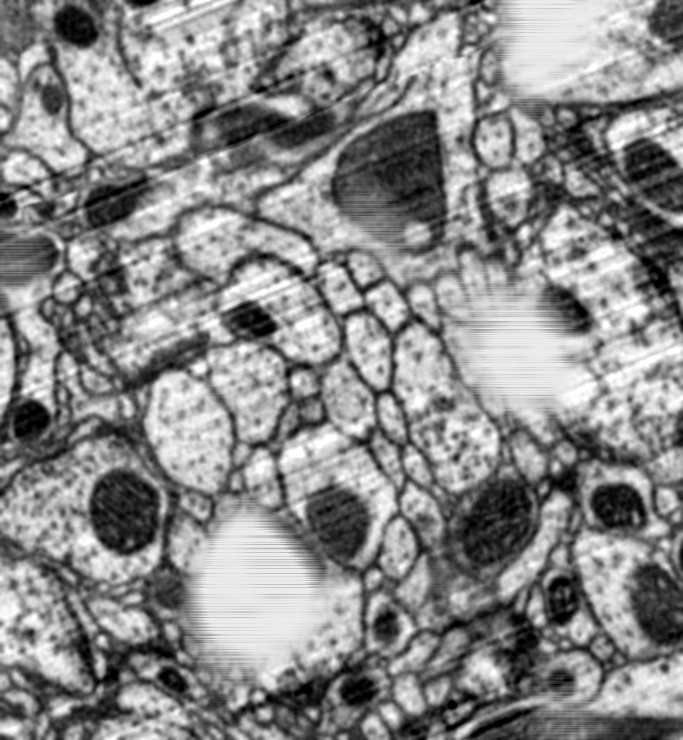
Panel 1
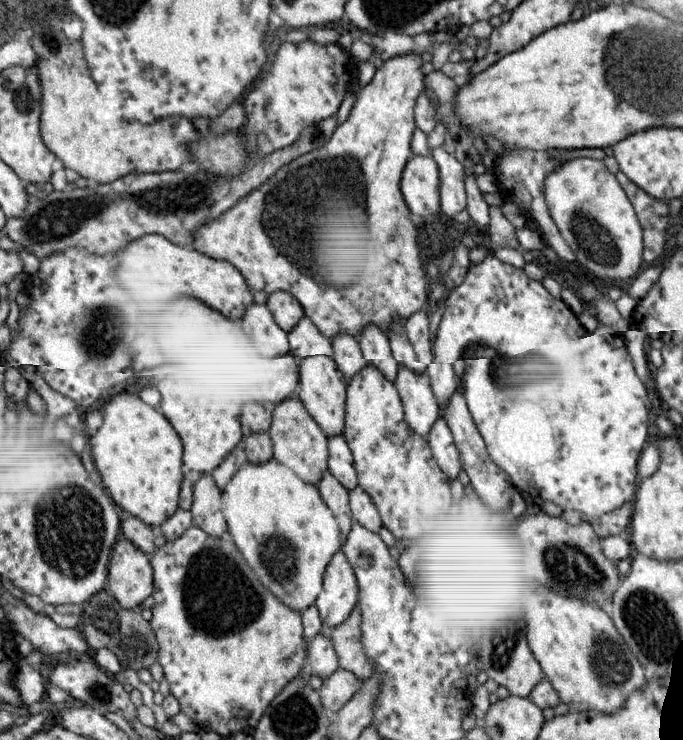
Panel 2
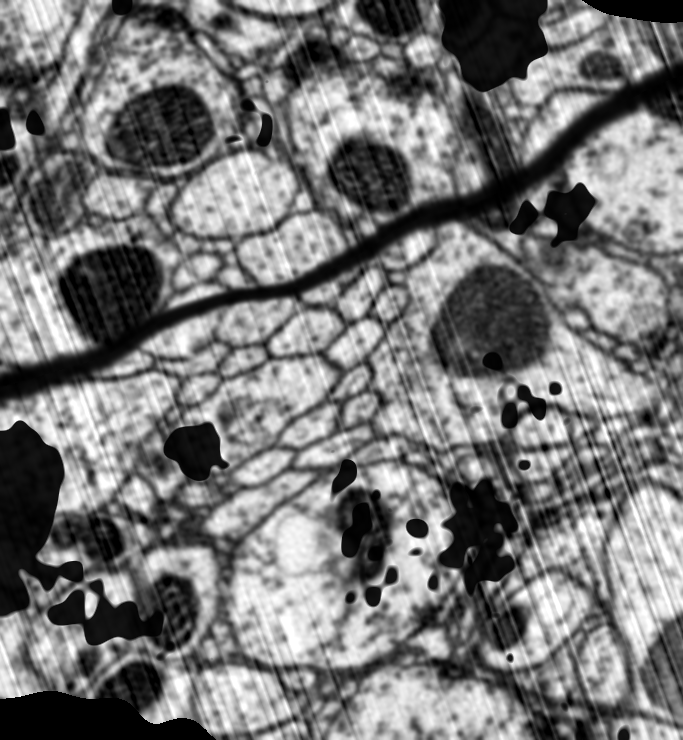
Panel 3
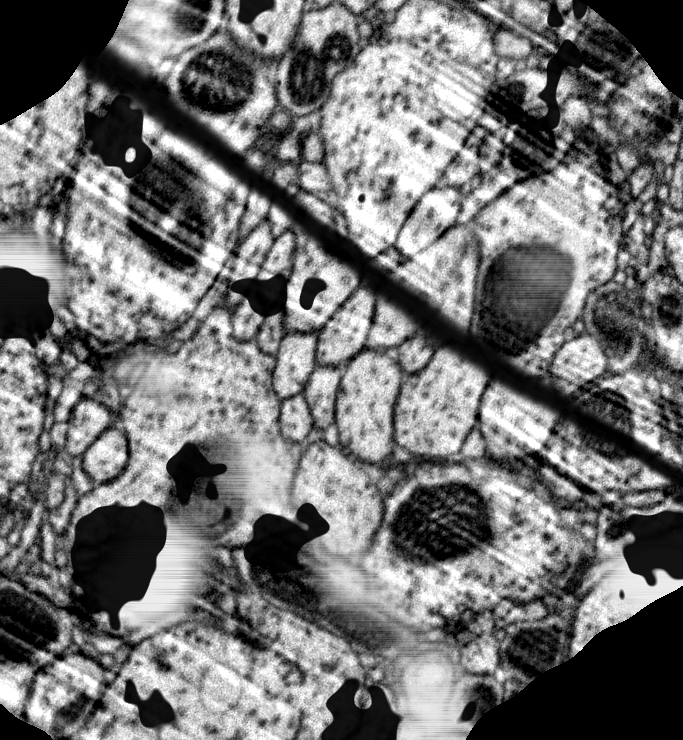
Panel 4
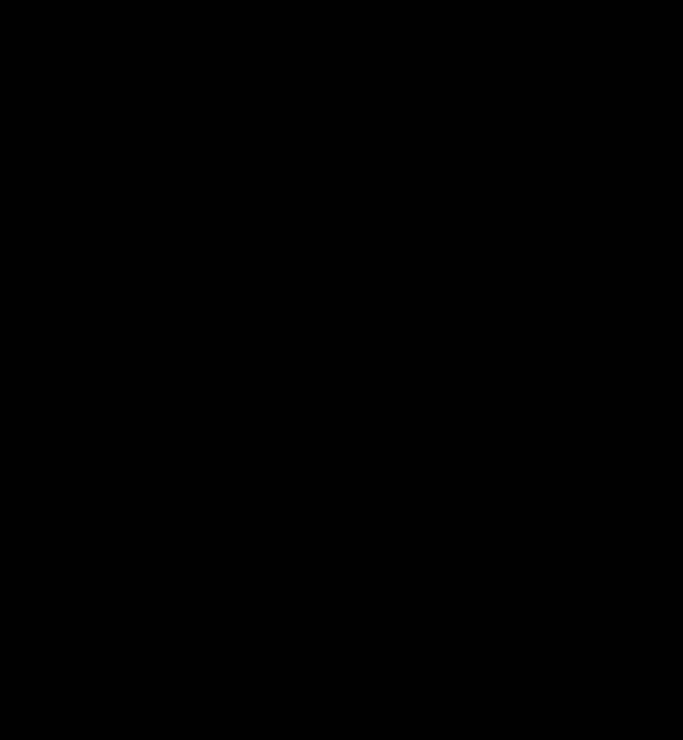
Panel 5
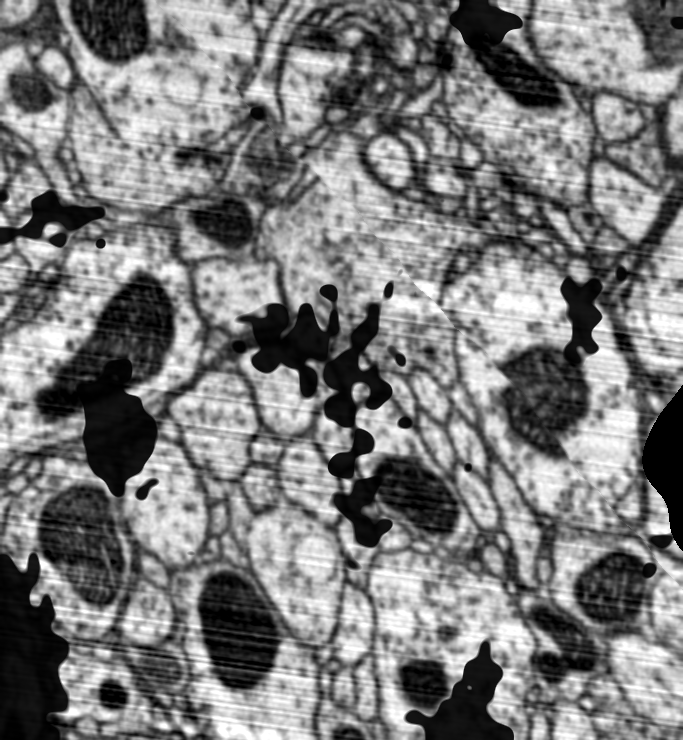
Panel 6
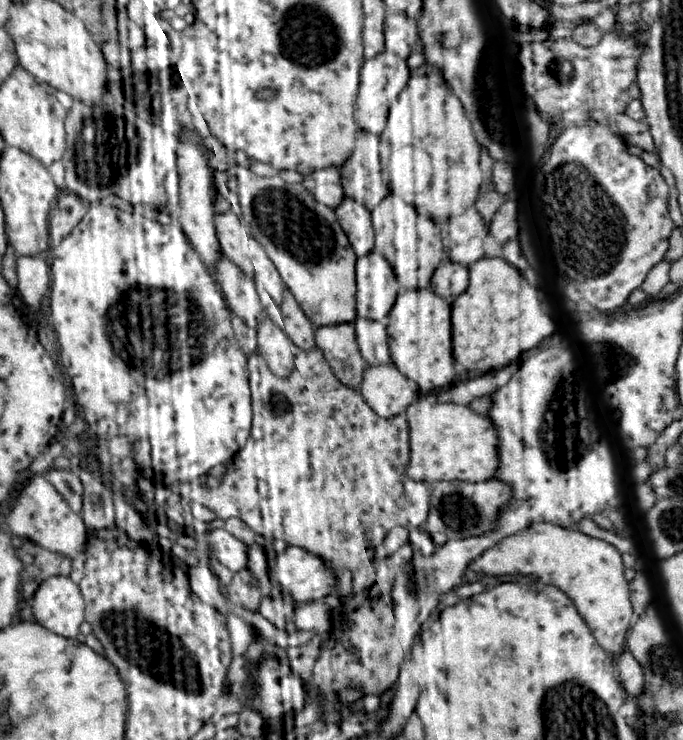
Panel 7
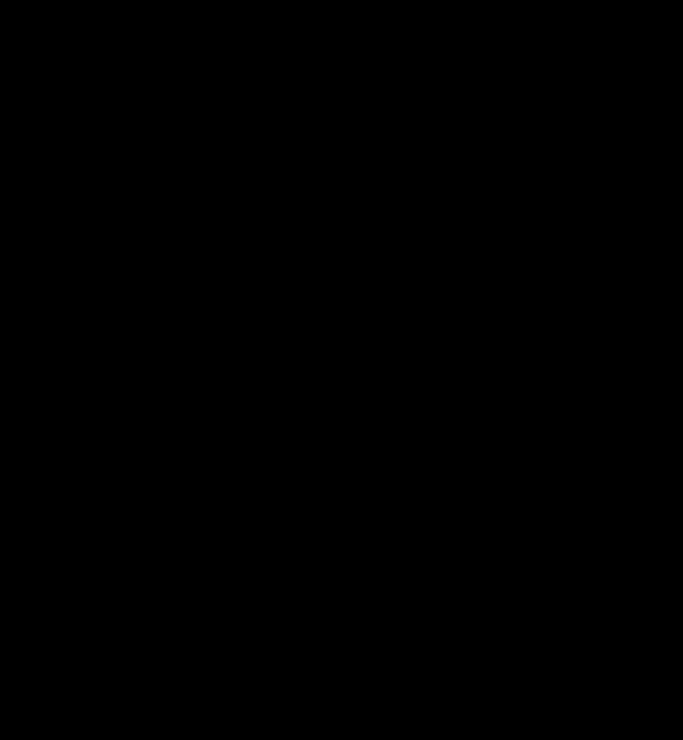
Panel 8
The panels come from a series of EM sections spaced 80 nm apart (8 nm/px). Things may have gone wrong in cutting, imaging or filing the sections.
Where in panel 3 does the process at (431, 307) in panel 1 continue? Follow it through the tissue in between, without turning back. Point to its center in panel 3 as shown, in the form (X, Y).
(353, 381)

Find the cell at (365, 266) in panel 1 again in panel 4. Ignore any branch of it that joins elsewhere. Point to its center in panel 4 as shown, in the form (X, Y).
(295, 425)

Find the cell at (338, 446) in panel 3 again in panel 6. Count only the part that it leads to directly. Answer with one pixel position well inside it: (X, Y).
(469, 449)

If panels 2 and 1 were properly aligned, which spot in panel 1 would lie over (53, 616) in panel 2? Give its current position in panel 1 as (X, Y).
(113, 596)

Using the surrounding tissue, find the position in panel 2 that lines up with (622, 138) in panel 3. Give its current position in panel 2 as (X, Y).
(158, 59)

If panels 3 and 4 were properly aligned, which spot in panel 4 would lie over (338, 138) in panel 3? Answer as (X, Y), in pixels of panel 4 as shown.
(489, 526)

